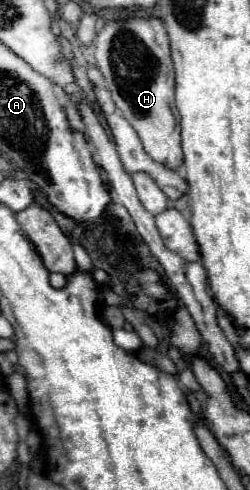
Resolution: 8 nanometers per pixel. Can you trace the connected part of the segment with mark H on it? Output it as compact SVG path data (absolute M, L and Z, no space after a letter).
M133 17L107 23L97 35L95 59L117 109L137 131L147 155L167 169L179 169L183 163L181 127L175 109L173 61L163 23L155 17Z

